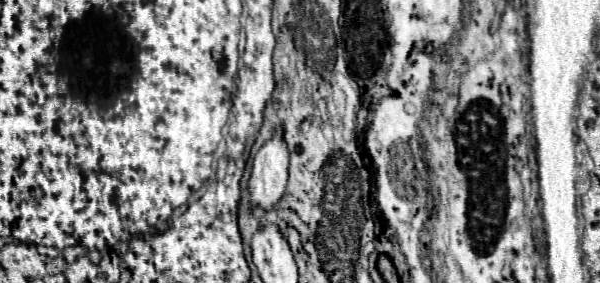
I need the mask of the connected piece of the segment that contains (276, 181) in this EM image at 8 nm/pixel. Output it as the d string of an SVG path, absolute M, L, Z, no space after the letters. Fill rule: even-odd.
M281 126L273 136L259 148L253 160L253 172L249 180L251 202L263 210L271 210L283 196L287 186L289 150L283 138Z

